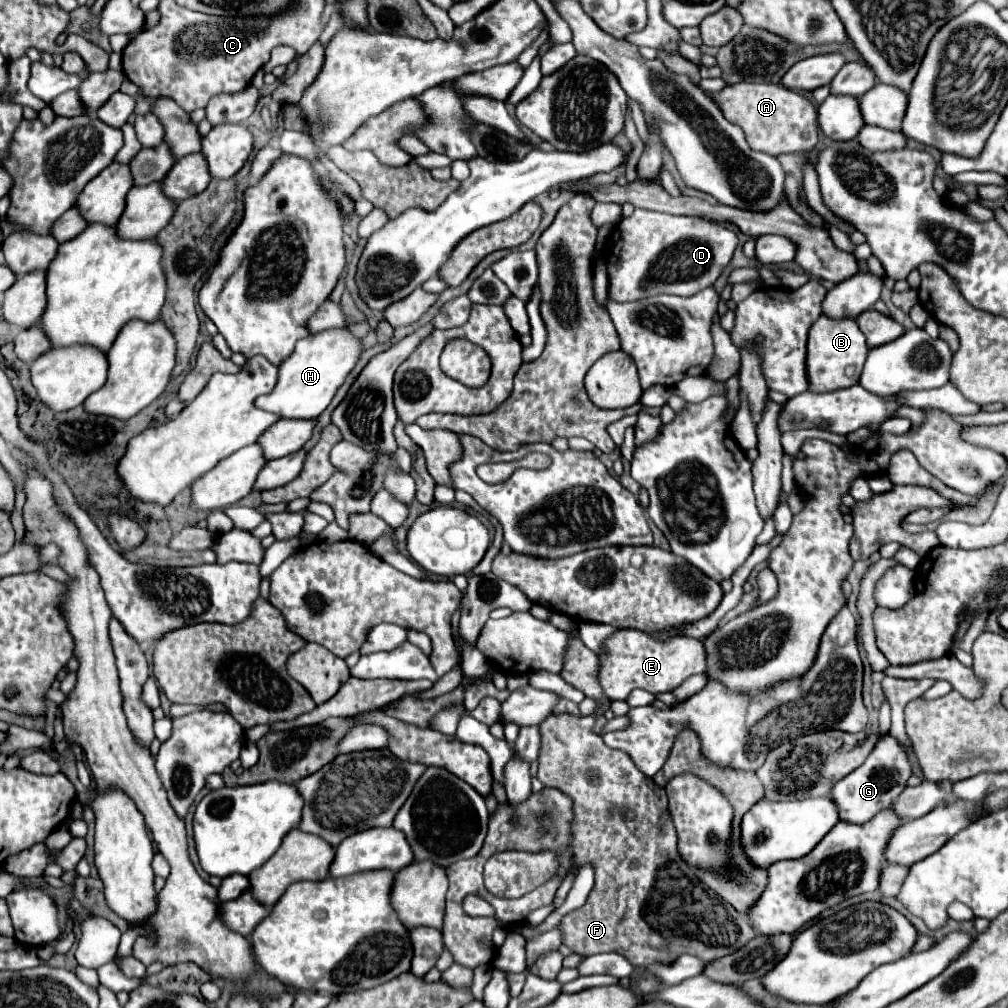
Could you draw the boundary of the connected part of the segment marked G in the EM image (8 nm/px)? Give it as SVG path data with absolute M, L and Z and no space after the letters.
M886 734L880 736L876 748L858 770L850 772L848 776L844 776L840 782L834 784L830 800L836 804L840 820L864 824L872 820L878 812L894 806L898 794L902 794L902 790L906 788L906 780L910 776L912 776L912 768L906 760L904 748L890 734Z

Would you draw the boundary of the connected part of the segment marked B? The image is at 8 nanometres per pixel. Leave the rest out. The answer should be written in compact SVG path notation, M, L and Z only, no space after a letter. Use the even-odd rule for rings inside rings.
M820 316L808 332L808 354L806 354L806 374L808 374L808 390L810 392L834 392L848 386L858 384L868 348L862 330L858 328L856 320L848 322L830 322L830 318ZM852 366L852 372L846 368Z

